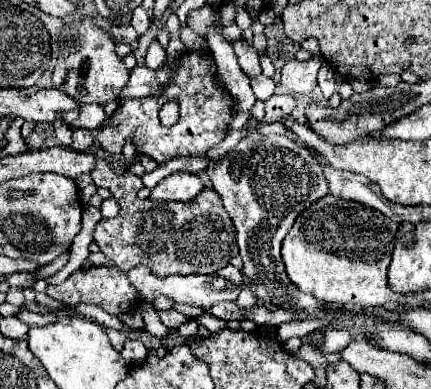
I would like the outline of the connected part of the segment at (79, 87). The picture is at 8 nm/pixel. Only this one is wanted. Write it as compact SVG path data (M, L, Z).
M90 17L72 21L62 31L62 43L58 49L58 61L52 73L52 85L66 95L74 97L78 103L96 103L106 107L106 103L120 103L122 87L130 79L130 71L124 67L114 51L114 39L106 31L98 29Z

